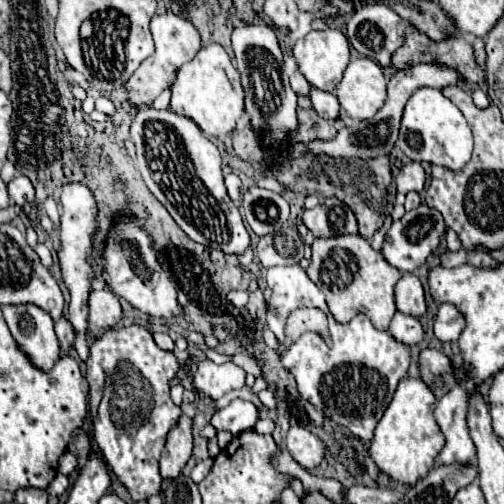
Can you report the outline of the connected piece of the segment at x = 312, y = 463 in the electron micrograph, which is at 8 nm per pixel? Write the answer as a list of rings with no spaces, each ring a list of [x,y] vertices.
[[[301,426],[289,428],[285,446],[293,460],[299,462],[305,470],[317,468],[325,456],[325,446],[319,442],[319,438]]]

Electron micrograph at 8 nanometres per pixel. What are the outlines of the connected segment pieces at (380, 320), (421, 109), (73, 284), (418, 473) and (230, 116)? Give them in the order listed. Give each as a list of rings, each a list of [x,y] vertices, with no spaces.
[[[353,236],[317,238],[311,246],[313,256],[307,268],[307,276],[327,296],[327,306],[337,322],[347,324],[357,314],[365,314],[377,330],[387,330],[395,316],[395,284],[401,280],[401,272],[391,266],[385,256],[371,248],[369,240]]]
[[[419,88],[405,106],[397,146],[411,160],[447,166],[451,170],[461,170],[463,162],[467,162],[471,158],[473,138],[471,138],[471,128],[467,126],[463,114],[449,98],[443,96],[441,90]]]
[[[67,184],[63,186],[61,194],[61,246],[59,246],[59,262],[61,262],[61,272],[65,286],[71,292],[71,302],[69,302],[69,322],[73,324],[75,330],[75,342],[73,348],[77,350],[81,360],[87,360],[89,348],[87,348],[87,294],[91,290],[91,278],[93,278],[93,268],[87,264],[87,254],[91,250],[91,236],[95,230],[95,200],[91,192],[87,190],[85,184]]]
[[[403,378],[399,382],[389,408],[375,428],[375,436],[369,448],[369,454],[379,470],[385,472],[391,480],[405,486],[415,486],[433,470],[435,458],[445,444],[443,432],[433,418],[433,408],[435,396],[419,378]]]
[[[219,44],[201,48],[191,62],[183,64],[177,70],[169,90],[171,112],[191,118],[205,136],[231,134],[235,130],[239,116],[243,114],[243,86],[239,82],[239,72],[231,64],[231,58],[223,50],[223,46]]]

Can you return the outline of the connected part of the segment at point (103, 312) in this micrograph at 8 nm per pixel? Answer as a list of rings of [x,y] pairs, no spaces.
[[[103,288],[103,290],[91,290],[89,294],[89,324],[107,330],[117,324],[121,318],[121,304],[119,298]]]

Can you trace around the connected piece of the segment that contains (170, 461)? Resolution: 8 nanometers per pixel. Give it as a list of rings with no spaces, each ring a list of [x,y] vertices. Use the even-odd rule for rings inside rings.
[[[183,414],[183,418],[179,418],[177,426],[171,430],[161,456],[163,480],[175,480],[181,476],[194,447],[192,425],[193,420]]]

